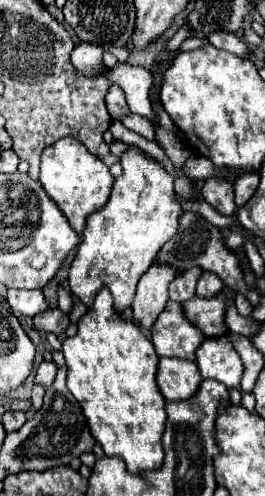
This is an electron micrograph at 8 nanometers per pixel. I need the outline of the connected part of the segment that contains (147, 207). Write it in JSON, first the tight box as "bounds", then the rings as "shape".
{"bounds":[68,146,182,314],"shape":[[[130,146],[128,152],[122,154],[120,162],[124,174],[116,178],[106,206],[88,216],[82,244],[78,246],[76,258],[68,270],[72,294],[92,308],[98,290],[108,286],[118,314],[132,304],[140,276],[154,264],[160,248],[176,234],[182,214],[182,208],[174,198],[174,178],[160,162],[146,158],[146,154],[136,146]]]}

